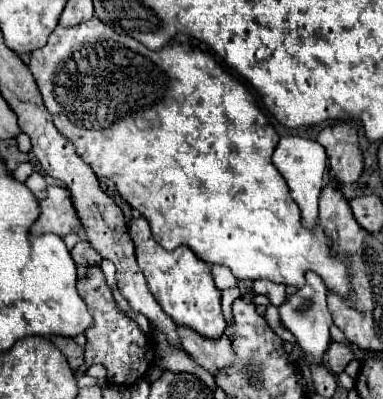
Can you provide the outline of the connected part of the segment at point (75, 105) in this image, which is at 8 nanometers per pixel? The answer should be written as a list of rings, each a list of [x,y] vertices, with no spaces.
[[[90,18],[88,22],[82,22],[82,24],[72,26],[72,28],[56,26],[56,30],[50,34],[46,46],[32,52],[28,66],[30,66],[30,72],[32,72],[36,84],[42,92],[46,108],[50,110],[50,114],[54,118],[56,128],[62,130],[62,134],[66,134],[66,138],[70,138],[76,144],[78,154],[84,158],[84,162],[90,164],[90,168],[94,170],[94,174],[98,178],[110,178],[116,184],[120,196],[148,220],[154,238],[166,250],[174,250],[174,246],[184,244],[200,260],[204,260],[208,264],[228,266],[238,280],[244,280],[244,278],[262,280],[262,278],[266,278],[266,280],[272,280],[276,284],[302,288],[306,272],[316,272],[316,274],[320,274],[320,278],[324,280],[324,284],[330,292],[338,294],[344,300],[354,298],[352,282],[350,282],[350,270],[352,270],[350,258],[348,256],[338,258],[338,254],[332,252],[330,242],[328,242],[330,238],[326,236],[324,226],[320,222],[316,222],[314,228],[306,228],[302,224],[300,206],[294,202],[294,198],[290,196],[286,180],[282,178],[282,174],[272,164],[272,150],[278,144],[276,130],[272,128],[268,118],[260,112],[260,108],[256,106],[256,100],[248,92],[248,88],[238,78],[228,74],[208,52],[202,52],[200,48],[192,48],[188,44],[174,44],[174,42],[170,42],[170,46],[164,46],[162,50],[152,52],[152,50],[146,50],[146,46],[142,46],[134,38],[116,34],[112,28],[108,28],[98,18]]]

